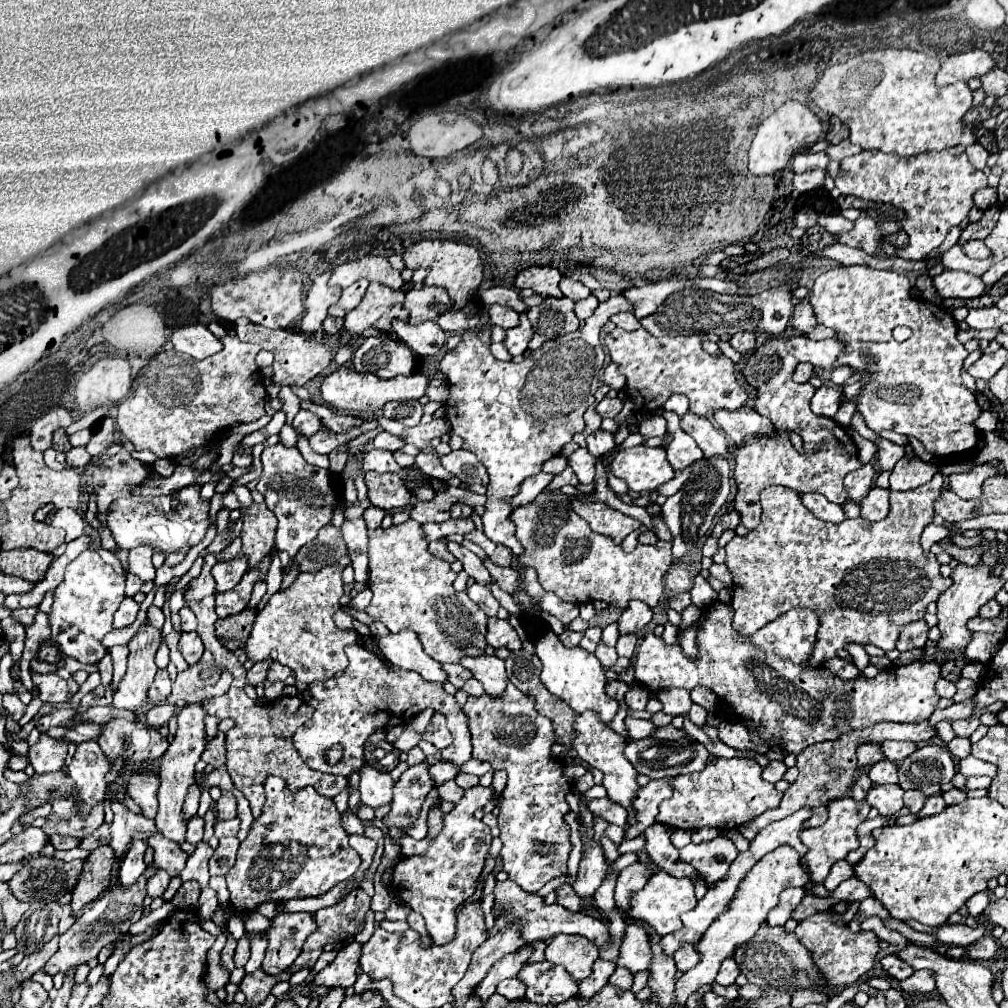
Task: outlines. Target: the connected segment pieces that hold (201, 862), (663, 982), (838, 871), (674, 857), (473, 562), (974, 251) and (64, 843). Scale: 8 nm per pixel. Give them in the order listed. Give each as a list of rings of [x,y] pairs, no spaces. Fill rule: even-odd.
[[[200,842],[196,846],[196,850],[190,854],[184,870],[180,872],[180,878],[184,882],[186,880],[196,880],[200,884],[200,888],[206,888],[208,886],[208,878],[210,878],[210,874],[208,874],[208,860],[210,860],[212,852],[214,850],[208,844]]]
[[[642,924],[650,936],[652,936],[652,950],[654,950],[654,962],[650,966],[650,978],[648,986],[658,994],[662,1004],[674,1004],[674,984],[676,984],[676,966],[672,958],[666,958],[660,946],[660,936],[646,924]]]
[[[842,860],[842,862],[838,862],[838,864],[832,866],[832,870],[830,870],[824,886],[826,886],[826,890],[832,892],[840,882],[844,882],[844,880],[848,880],[848,878],[852,878],[852,876],[854,876],[852,864],[848,864],[846,860]]]
[[[660,822],[652,824],[646,832],[646,850],[650,850],[650,858],[654,860],[654,864],[674,876],[694,876],[700,884],[704,884],[706,888],[714,888],[716,884],[706,884],[706,880],[700,878],[700,874],[696,872],[696,868],[688,866],[686,862],[680,860],[680,850],[670,842],[670,834],[672,828],[664,826]]]
[[[450,542],[448,548],[450,548],[450,552],[454,552],[454,556],[464,564],[464,570],[470,574],[470,578],[474,578],[478,584],[486,584],[486,586],[492,584],[490,572],[486,570],[484,562],[482,562],[474,552],[470,552],[470,550],[466,550],[462,544],[454,544],[454,542]]]
[[[968,240],[964,244],[964,252],[966,252],[966,256],[976,258],[976,260],[988,260],[988,258],[992,258],[992,252],[988,250],[988,246],[982,240]]]
[[[54,834],[54,836],[50,838],[50,842],[52,842],[52,846],[54,846],[56,850],[70,850],[70,848],[76,848],[76,846],[80,844],[80,840],[76,840],[76,838],[58,836],[58,834]]]

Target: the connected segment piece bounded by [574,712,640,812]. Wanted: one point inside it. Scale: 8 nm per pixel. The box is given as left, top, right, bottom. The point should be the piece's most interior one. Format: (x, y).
(596, 743)

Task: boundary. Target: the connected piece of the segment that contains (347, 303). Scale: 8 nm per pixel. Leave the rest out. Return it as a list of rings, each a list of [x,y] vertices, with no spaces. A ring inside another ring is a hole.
[[[358,280],[352,286],[348,286],[346,290],[342,290],[342,296],[340,296],[338,304],[330,306],[328,314],[330,316],[346,316],[352,308],[356,308],[360,304],[360,300],[362,300],[368,284],[370,284],[368,280]]]

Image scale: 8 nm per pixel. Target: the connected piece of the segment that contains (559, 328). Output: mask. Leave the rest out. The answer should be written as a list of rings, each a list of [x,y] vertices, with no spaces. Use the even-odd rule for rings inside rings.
[[[546,298],[544,304],[528,310],[528,320],[534,328],[530,350],[540,348],[544,342],[578,330],[574,302],[570,298]]]

